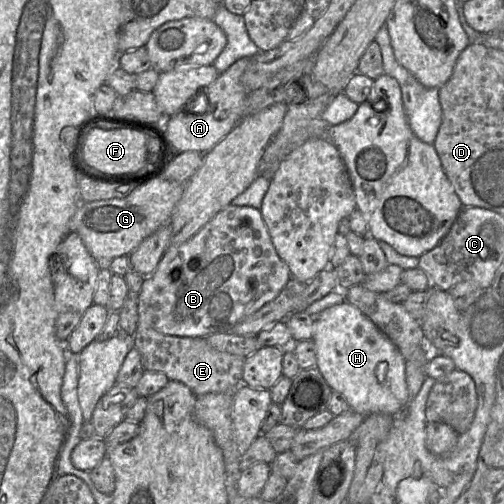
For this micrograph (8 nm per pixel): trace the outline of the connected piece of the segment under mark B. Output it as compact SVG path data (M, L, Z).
M229 204L213 217L192 238L178 247L169 247L162 257L157 269L144 279L138 296L138 327L151 328L160 333L176 337L205 338L218 332L230 332L231 328L245 318L260 310L264 305L274 300L291 279L287 264L278 255L268 228L259 209L248 206Z

